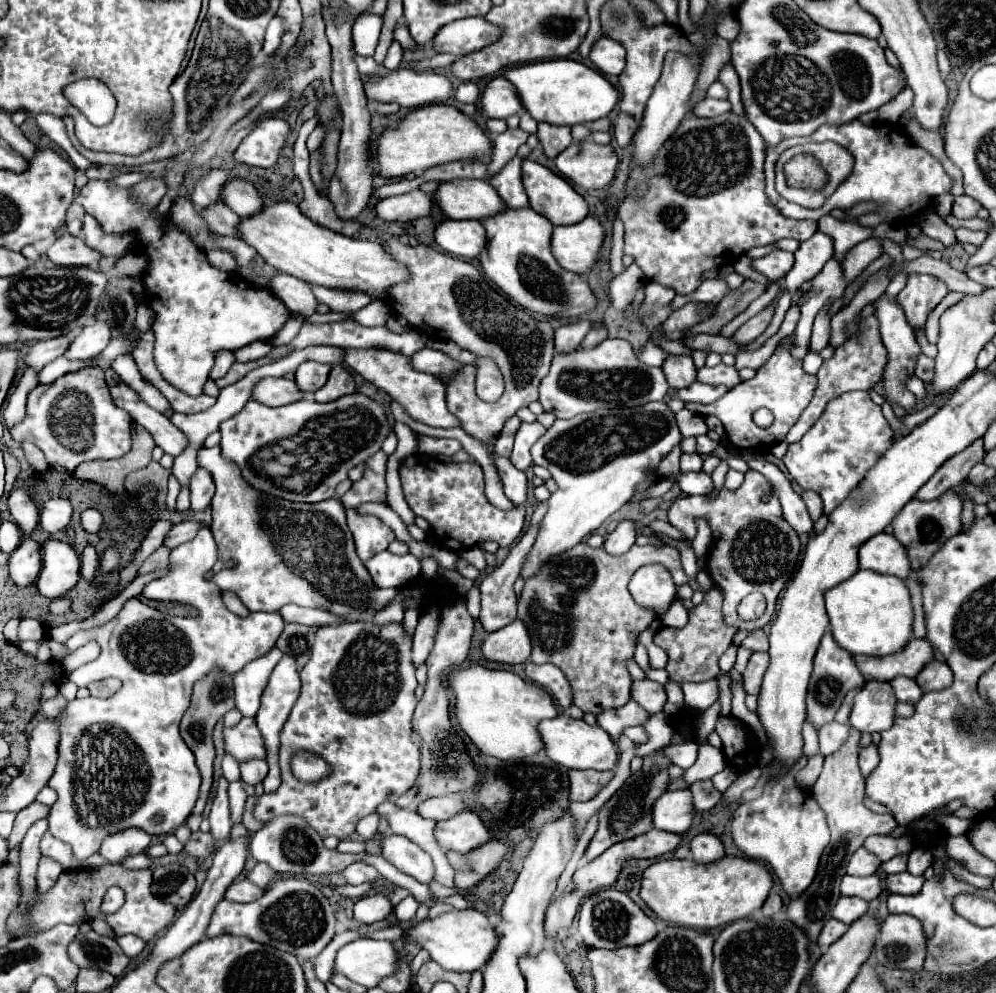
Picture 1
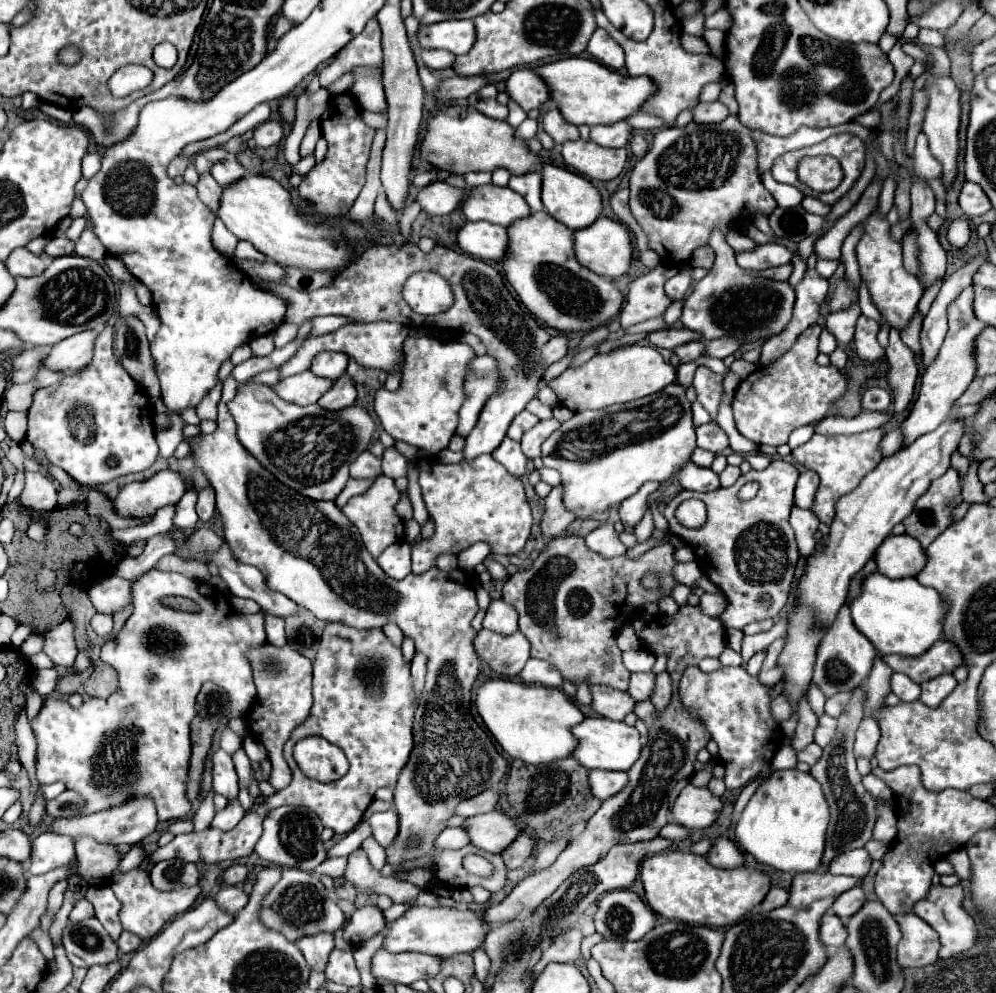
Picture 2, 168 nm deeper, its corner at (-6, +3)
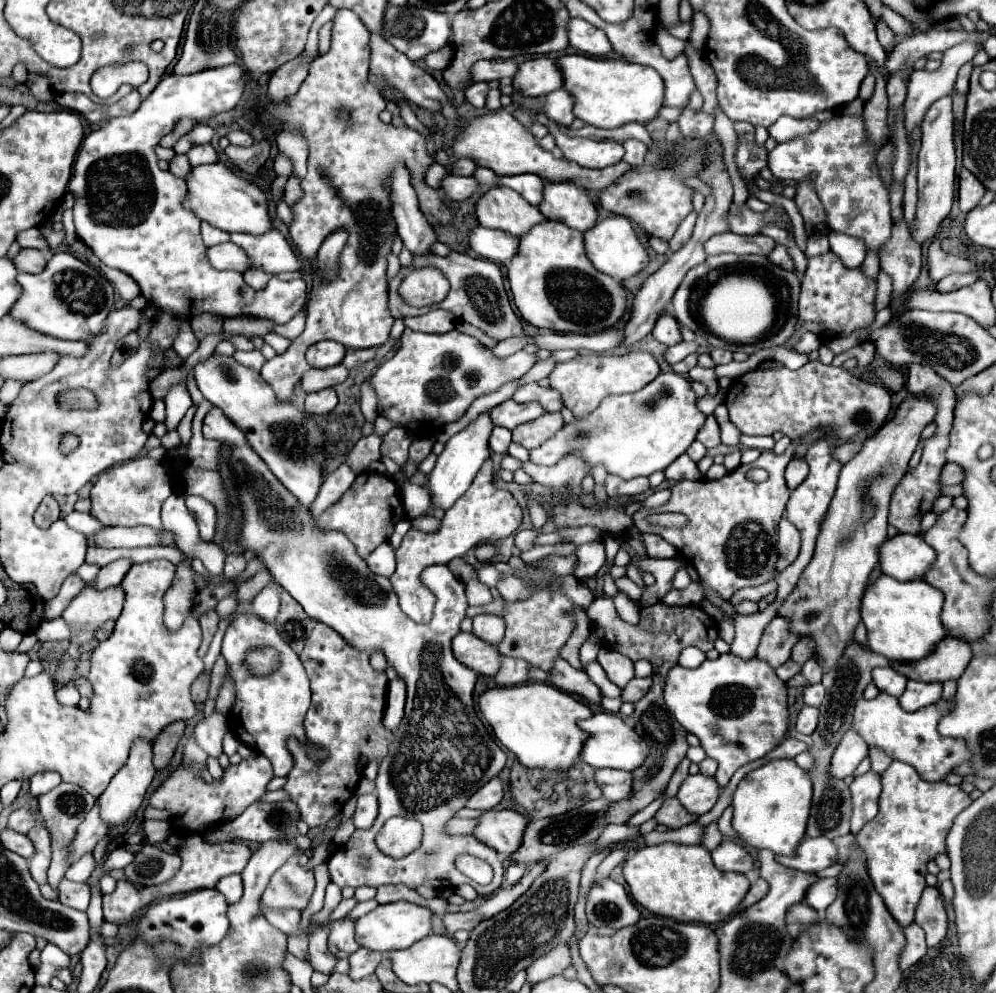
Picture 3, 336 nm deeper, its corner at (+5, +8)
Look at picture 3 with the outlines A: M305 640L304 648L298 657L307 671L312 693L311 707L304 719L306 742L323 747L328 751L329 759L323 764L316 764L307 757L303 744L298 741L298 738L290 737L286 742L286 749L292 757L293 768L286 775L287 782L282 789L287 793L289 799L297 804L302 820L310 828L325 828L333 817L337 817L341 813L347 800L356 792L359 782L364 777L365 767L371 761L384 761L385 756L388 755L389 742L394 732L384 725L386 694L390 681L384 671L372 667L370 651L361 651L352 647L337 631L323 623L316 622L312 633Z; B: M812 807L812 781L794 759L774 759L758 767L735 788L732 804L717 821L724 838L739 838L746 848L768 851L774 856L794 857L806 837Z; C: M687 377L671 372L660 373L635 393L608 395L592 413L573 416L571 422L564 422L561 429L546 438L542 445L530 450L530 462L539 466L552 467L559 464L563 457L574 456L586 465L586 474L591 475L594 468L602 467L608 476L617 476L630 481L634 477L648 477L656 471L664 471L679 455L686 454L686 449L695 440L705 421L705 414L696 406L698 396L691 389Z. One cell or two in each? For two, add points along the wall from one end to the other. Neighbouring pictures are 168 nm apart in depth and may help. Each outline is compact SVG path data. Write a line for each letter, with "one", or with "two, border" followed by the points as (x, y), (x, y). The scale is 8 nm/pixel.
A: one
B: two, border (732, 804), (733, 810), (730, 824), (738, 836)
C: one

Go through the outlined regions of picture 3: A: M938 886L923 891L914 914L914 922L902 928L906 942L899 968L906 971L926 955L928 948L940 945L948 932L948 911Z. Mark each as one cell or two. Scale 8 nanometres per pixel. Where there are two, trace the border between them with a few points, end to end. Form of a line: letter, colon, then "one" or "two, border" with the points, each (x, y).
A: two, border (914, 922), (924, 932), (925, 944), (928, 947)

